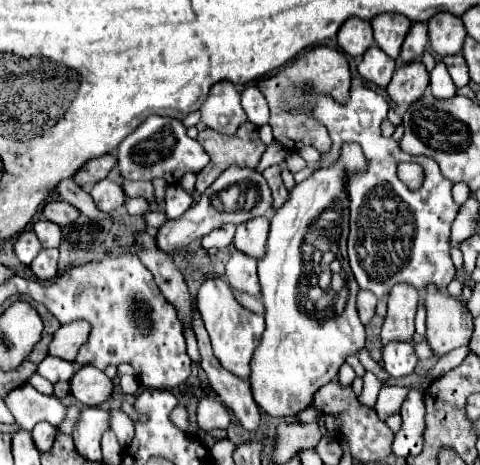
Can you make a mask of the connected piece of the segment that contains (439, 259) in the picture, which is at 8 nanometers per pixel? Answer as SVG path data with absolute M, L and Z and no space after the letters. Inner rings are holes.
M350 88L348 102L340 104L328 94L320 94L318 100L306 108L292 108L288 112L306 112L328 128L332 138L332 150L322 154L320 168L330 166L340 156L344 142L358 142L368 158L368 170L364 174L348 176L346 188L350 194L350 238L348 256L356 282L362 290L374 292L378 298L398 282L412 284L416 290L424 290L428 282L446 288L456 274L450 260L450 226L460 210L452 200L452 182L442 176L436 160L428 156L412 156L392 140L384 138L380 124L388 114L388 102L372 88ZM398 162L418 162L424 166L424 184L420 190L408 190L396 176Z

